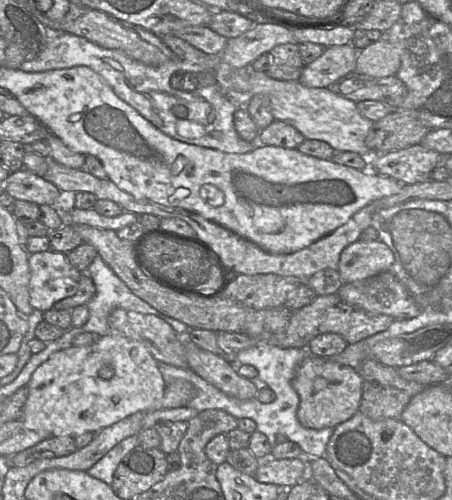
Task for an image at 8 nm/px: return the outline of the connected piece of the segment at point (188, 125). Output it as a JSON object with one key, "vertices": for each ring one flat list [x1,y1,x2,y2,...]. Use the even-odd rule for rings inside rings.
{"vertices":[[54,33,51,34,47,48,36,59,24,61,20,70,44,72,88,66,112,87,120,99,136,109,164,134,184,143,216,149,224,153,243,154,251,151,258,143,243,140,234,126,237,101,239,103,243,97,229,97,217,84,214,57,219,55,208,55,174,35,163,36,162,40,179,57,179,60,170,60,160,66,149,66,134,60,121,50,103,48,84,37,71,33],[177,71,195,74,200,87,194,91,173,88,170,80]]}

